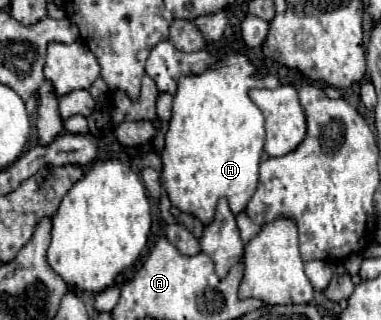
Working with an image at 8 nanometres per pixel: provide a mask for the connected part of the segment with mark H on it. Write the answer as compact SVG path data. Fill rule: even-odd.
M229 52L223 56L211 70L199 76L183 76L179 80L179 88L173 100L173 116L169 122L169 130L165 134L165 148L161 152L163 162L163 190L167 192L171 204L181 212L189 212L197 216L203 226L211 222L215 216L215 208L219 198L229 200L231 212L237 216L245 210L249 198L255 194L259 180L259 158L265 142L265 120L261 110L249 98L251 88L279 88L281 82L277 76L269 74L265 78L257 78L257 68L249 62L247 56Z

